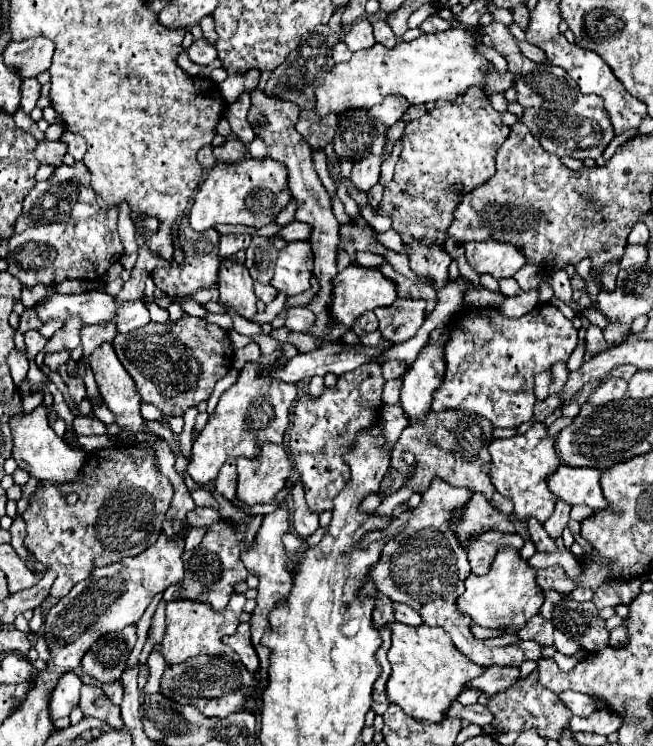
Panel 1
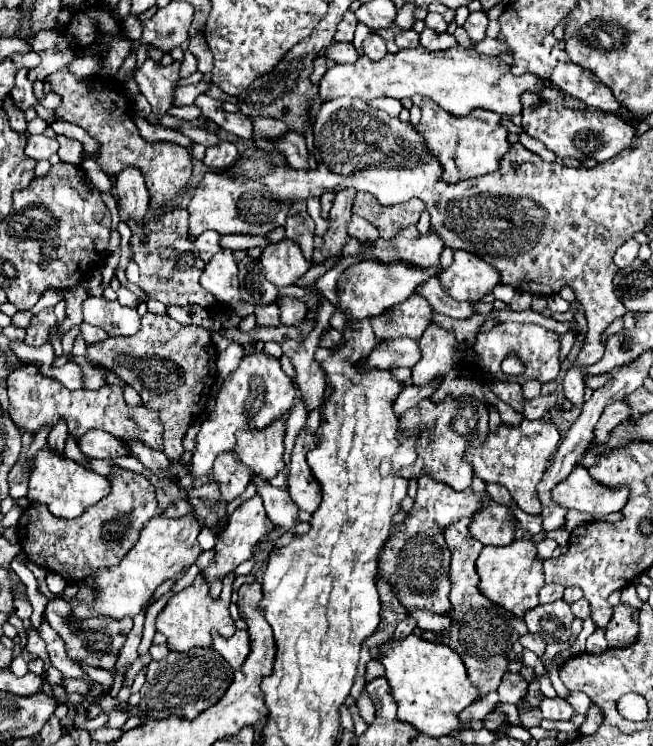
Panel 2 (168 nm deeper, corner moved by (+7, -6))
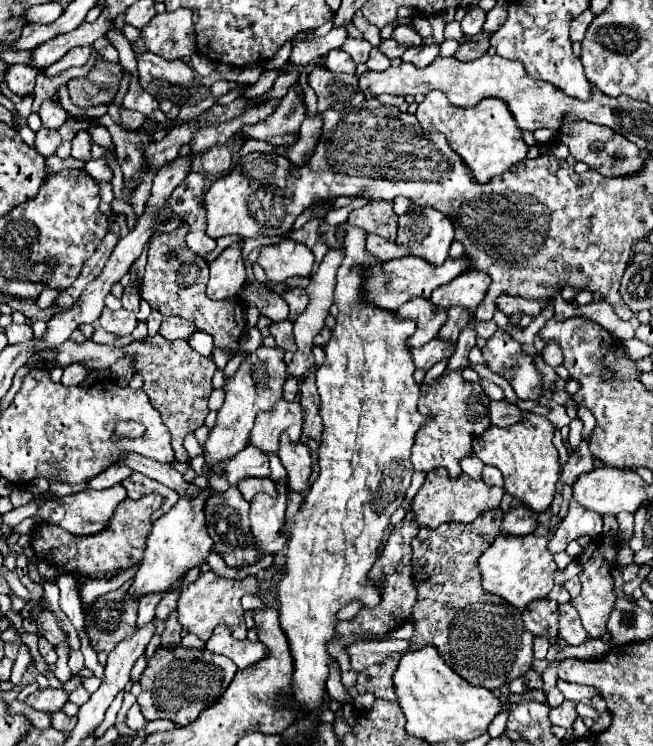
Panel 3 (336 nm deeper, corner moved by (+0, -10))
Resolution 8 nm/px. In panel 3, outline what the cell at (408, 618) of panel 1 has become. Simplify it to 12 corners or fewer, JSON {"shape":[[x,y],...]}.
{"shape":[[355,641],[345,651],[353,671],[363,671],[407,641]]}

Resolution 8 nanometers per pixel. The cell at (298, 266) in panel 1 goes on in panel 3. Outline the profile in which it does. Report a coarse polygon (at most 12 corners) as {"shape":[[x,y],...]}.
{"shape":[[291,239],[257,259],[271,283],[309,277],[311,249]]}

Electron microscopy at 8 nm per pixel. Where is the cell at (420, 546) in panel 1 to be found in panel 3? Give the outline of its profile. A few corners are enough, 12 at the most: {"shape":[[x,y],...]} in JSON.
{"shape":[[427,473],[411,503],[419,525],[473,521],[503,489],[465,473]]}

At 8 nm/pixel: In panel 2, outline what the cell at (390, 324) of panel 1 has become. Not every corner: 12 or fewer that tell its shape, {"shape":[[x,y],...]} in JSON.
{"shape":[[420,295],[370,317],[378,339],[420,339],[430,303]]}

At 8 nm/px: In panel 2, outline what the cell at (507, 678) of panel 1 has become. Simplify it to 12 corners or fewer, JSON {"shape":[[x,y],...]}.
{"shape":[[506,671],[498,687],[502,703],[518,703],[528,683]]}

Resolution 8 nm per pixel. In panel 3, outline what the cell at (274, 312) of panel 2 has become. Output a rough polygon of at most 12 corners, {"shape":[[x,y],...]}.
{"shape":[[271,323],[277,347],[295,351],[293,323]]}

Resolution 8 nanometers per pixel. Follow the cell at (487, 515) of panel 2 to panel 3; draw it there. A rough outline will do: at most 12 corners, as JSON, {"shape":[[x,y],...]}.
{"shape":[[527,507],[505,513],[501,533],[529,535],[537,529],[537,513]]}

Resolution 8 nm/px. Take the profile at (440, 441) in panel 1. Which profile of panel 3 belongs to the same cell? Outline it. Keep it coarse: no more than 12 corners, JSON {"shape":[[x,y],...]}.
{"shape":[[449,371],[423,387],[415,471],[449,469],[471,453],[469,405],[479,383]]}

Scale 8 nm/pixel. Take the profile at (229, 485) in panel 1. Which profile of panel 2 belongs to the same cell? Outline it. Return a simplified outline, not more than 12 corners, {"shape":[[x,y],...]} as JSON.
{"shape":[[230,451],[218,455],[212,477],[230,503],[252,475]]}

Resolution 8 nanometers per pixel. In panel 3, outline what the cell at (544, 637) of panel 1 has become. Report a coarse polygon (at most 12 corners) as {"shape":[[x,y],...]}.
{"shape":[[535,637],[533,655],[545,659],[551,643],[545,637]]}

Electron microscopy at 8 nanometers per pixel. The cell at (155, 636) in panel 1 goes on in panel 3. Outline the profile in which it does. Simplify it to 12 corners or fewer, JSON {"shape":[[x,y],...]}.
{"shape":[[135,703],[127,713],[126,724],[143,730],[147,720]]}

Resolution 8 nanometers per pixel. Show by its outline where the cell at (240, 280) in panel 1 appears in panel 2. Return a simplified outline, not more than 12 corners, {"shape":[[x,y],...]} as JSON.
{"shape":[[230,249],[214,255],[200,283],[222,305],[242,301]]}

